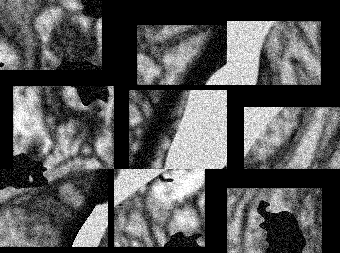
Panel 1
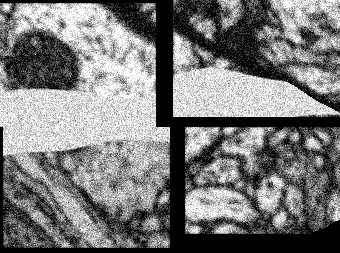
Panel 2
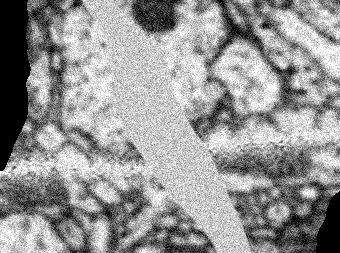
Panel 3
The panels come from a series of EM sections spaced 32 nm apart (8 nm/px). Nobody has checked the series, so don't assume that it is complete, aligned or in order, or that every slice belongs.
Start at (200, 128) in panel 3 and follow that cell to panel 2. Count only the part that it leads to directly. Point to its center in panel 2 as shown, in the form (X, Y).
(96, 67)

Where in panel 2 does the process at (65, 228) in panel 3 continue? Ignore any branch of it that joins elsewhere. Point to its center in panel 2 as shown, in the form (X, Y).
(229, 8)

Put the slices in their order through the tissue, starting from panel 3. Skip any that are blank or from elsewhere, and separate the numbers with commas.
3, 1, 2

